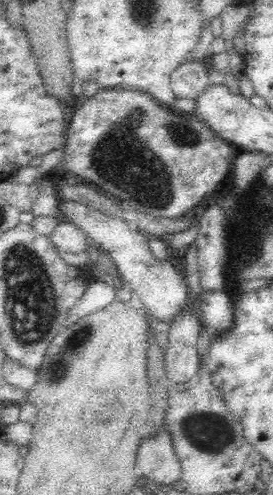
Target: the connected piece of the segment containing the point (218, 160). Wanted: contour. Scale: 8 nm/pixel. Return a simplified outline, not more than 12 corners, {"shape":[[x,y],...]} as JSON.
{"shape":[[102,88],[63,146],[142,213],[183,214],[240,151],[146,92]]}

